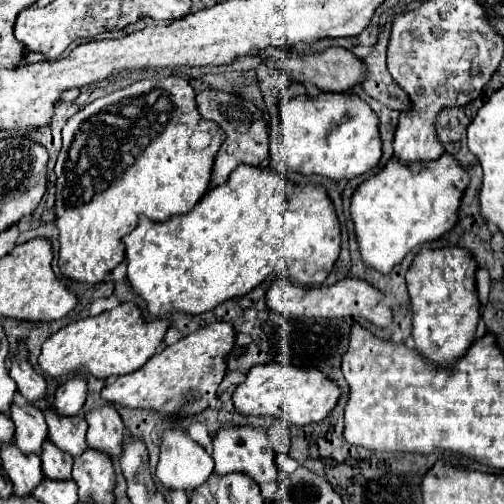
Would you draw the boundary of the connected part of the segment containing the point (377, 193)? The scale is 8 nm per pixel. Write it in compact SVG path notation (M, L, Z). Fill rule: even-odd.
M444 153L438 161L430 161L430 163L422 161L422 165L408 165L408 167L398 165L398 161L390 159L390 163L380 173L364 181L352 195L350 217L354 223L354 233L362 261L382 275L392 273L392 269L398 263L402 263L402 259L414 247L436 241L454 227L464 189L466 189L466 169L462 169L456 161L452 161L448 153Z

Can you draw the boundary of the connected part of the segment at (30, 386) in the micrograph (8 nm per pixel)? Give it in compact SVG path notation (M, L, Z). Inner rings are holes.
M14 361L10 367L10 377L16 381L18 391L28 399L28 403L36 405L46 401L46 381L32 369L32 365L26 365L26 361Z

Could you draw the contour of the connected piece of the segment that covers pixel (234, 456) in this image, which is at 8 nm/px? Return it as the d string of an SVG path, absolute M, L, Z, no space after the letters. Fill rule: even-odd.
M228 427L220 429L212 443L212 459L214 459L214 473L216 475L230 475L230 473L244 473L252 477L258 485L280 481L276 455L272 449L270 439L264 431L252 427Z

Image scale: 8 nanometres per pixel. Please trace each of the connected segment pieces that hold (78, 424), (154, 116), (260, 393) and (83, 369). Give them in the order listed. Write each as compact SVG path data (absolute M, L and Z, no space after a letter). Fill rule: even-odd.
M44 411L46 423L48 423L48 439L62 449L64 453L70 453L72 457L82 455L88 449L86 443L86 419L84 415L78 417L54 417L54 413Z
M166 77L166 79L144 79L138 81L130 87L118 89L106 97L100 97L92 103L88 103L84 109L80 109L74 117L70 117L70 121L64 125L62 129L62 149L56 161L56 203L54 203L54 215L56 215L56 227L60 231L58 235L58 243L60 243L60 253L58 253L58 269L62 277L68 277L72 281L78 283L88 283L88 285L96 285L106 281L108 273L120 265L124 261L124 249L122 249L122 237L132 233L138 225L138 219L144 215L150 221L168 221L174 215L186 215L198 201L200 197L208 191L208 183L210 183L210 171L212 171L212 163L216 157L216 151L220 149L220 145L224 143L226 133L222 131L222 127L218 123L206 121L198 109L196 109L196 101L194 101L194 89L190 87L190 83L182 77Z
M270 363L252 367L246 375L246 381L236 387L232 401L236 411L244 417L288 417L288 423L300 427L322 421L334 409L338 397L340 389L336 387L336 383L324 377L318 369L300 369L294 365Z
M122 303L112 311L74 321L58 333L50 335L42 345L38 363L40 369L52 379L68 377L72 373L94 375L98 379L128 375L140 369L154 355L156 347L162 343L166 329L166 321L146 323L134 305Z

